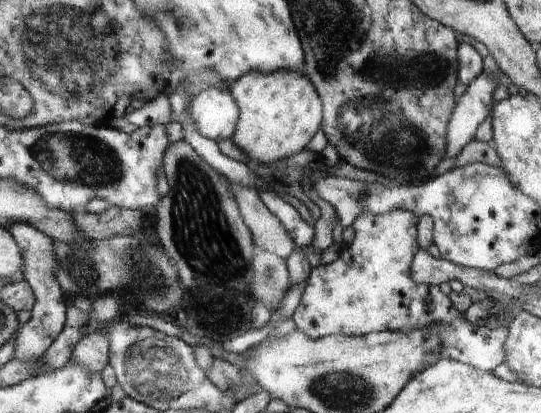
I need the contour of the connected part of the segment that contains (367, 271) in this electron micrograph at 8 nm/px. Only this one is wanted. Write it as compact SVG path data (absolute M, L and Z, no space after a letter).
M393 210L384 216L374 216L362 213L351 226L354 230L354 241L348 249L339 252L339 257L329 265L311 269L302 301L298 305L293 321L299 331L308 334L310 338L319 339L325 336L341 334L344 336L364 336L374 332L411 333L413 330L429 328L441 342L437 352L425 355L423 367L430 368L440 359L449 358L473 366L474 368L493 372L498 365L506 360L505 345L509 337L506 324L490 328L484 322L472 325L463 313L458 313L456 307L448 307L448 297L440 291L438 286L430 286L414 282L410 275L410 261L418 251L416 243L416 216L405 210Z

